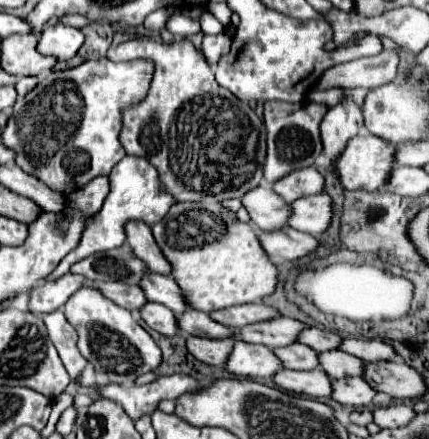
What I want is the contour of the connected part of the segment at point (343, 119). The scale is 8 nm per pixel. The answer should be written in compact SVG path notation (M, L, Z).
M343 96L343 100L335 108L331 108L321 122L321 142L327 158L335 160L343 152L347 140L357 136L361 128L361 108L351 96Z

